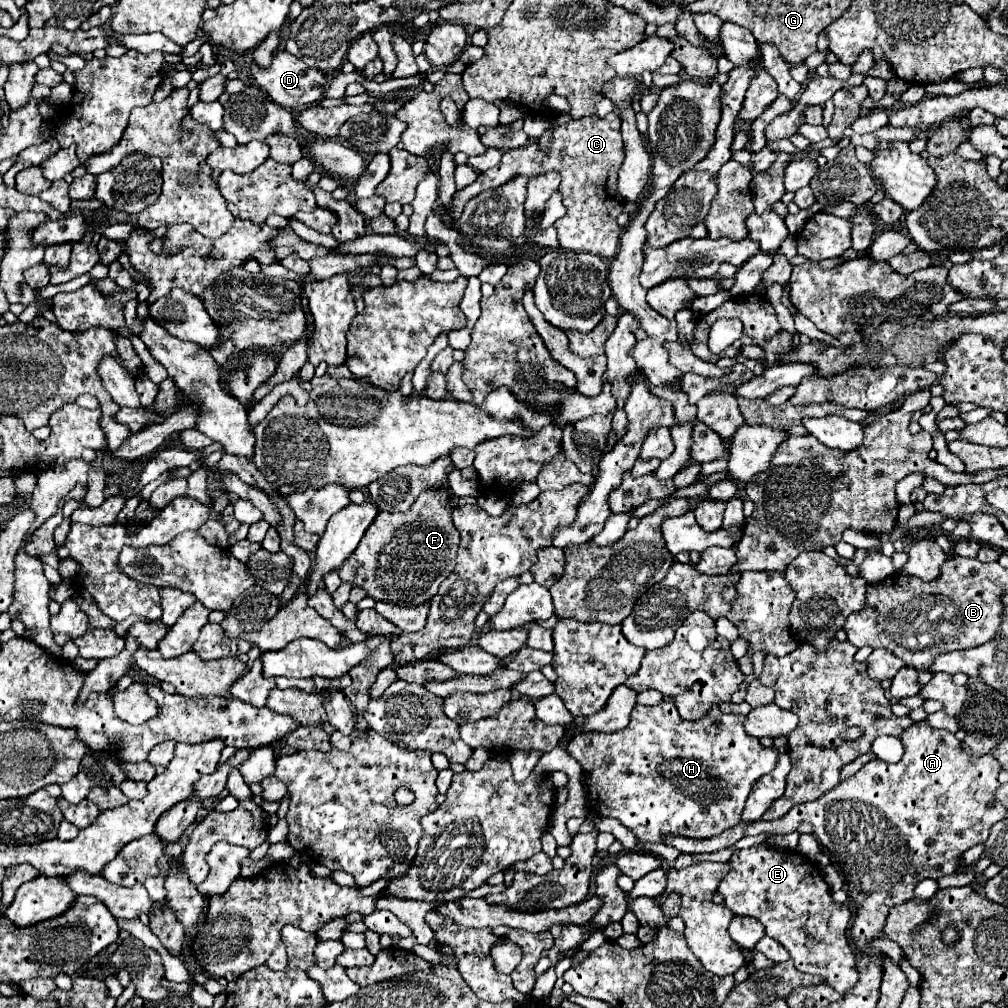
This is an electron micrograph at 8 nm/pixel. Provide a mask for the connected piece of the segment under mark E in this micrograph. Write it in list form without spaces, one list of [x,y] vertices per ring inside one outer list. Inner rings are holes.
[[[766,844],[752,846],[748,850],[738,850],[730,858],[730,872],[720,880],[718,892],[724,896],[726,906],[740,916],[756,918],[766,926],[766,936],[778,940],[788,952],[796,970],[820,976],[828,986],[840,994],[848,992],[858,982],[856,954],[848,944],[846,930],[850,924],[850,910],[846,904],[834,904],[830,888],[824,882],[820,868],[806,856],[792,850],[774,850]]]

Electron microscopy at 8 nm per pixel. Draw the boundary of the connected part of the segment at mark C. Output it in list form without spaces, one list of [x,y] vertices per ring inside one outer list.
[[[610,112],[606,118],[598,118],[594,114],[584,116],[578,120],[570,120],[568,124],[556,126],[552,130],[552,140],[548,148],[540,148],[534,142],[532,146],[522,146],[504,152],[498,166],[480,172],[474,184],[456,192],[452,200],[452,210],[446,214],[446,218],[452,220],[460,218],[460,212],[464,210],[464,204],[470,198],[480,194],[482,190],[492,190],[492,186],[498,188],[500,184],[506,184],[516,174],[532,178],[538,172],[556,170],[562,176],[560,192],[564,196],[564,206],[568,210],[566,216],[560,222],[556,222],[560,246],[570,252],[590,252],[602,258],[614,258],[622,234],[622,228],[618,226],[616,218],[622,214],[624,204],[616,188],[616,172],[624,160],[620,122],[622,120],[616,112]]]

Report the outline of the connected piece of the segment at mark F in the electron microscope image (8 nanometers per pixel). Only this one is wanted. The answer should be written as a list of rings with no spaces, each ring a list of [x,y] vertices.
[[[434,488],[420,494],[408,512],[380,512],[372,528],[368,528],[368,536],[364,536],[356,552],[338,568],[340,578],[354,582],[368,596],[382,602],[400,606],[428,602],[456,566],[460,536],[452,524],[452,508],[450,490]]]

